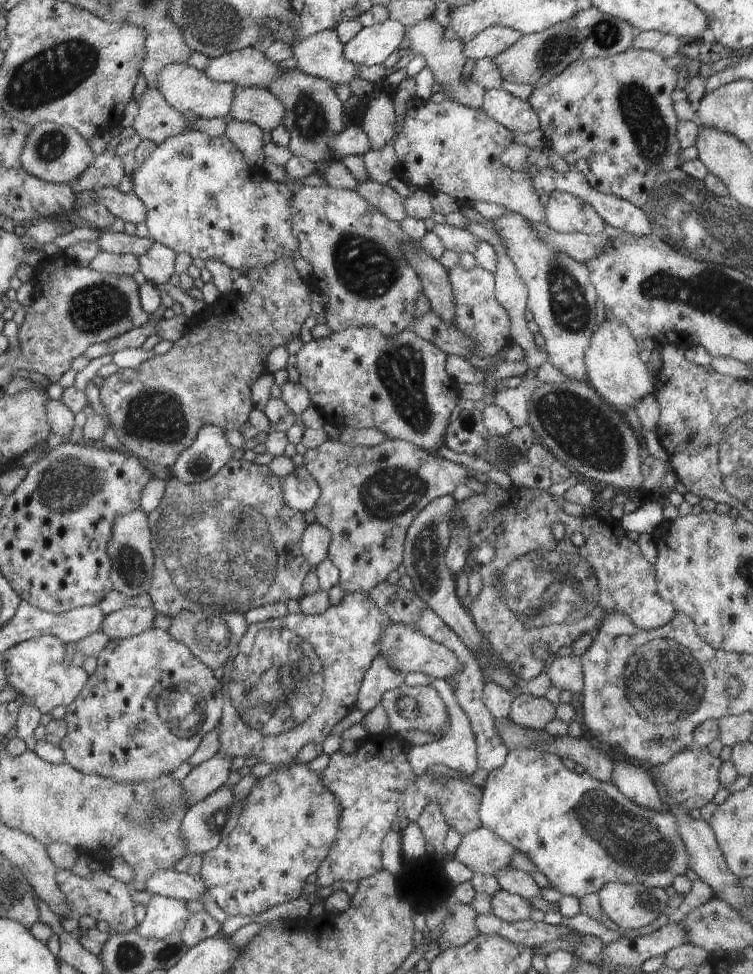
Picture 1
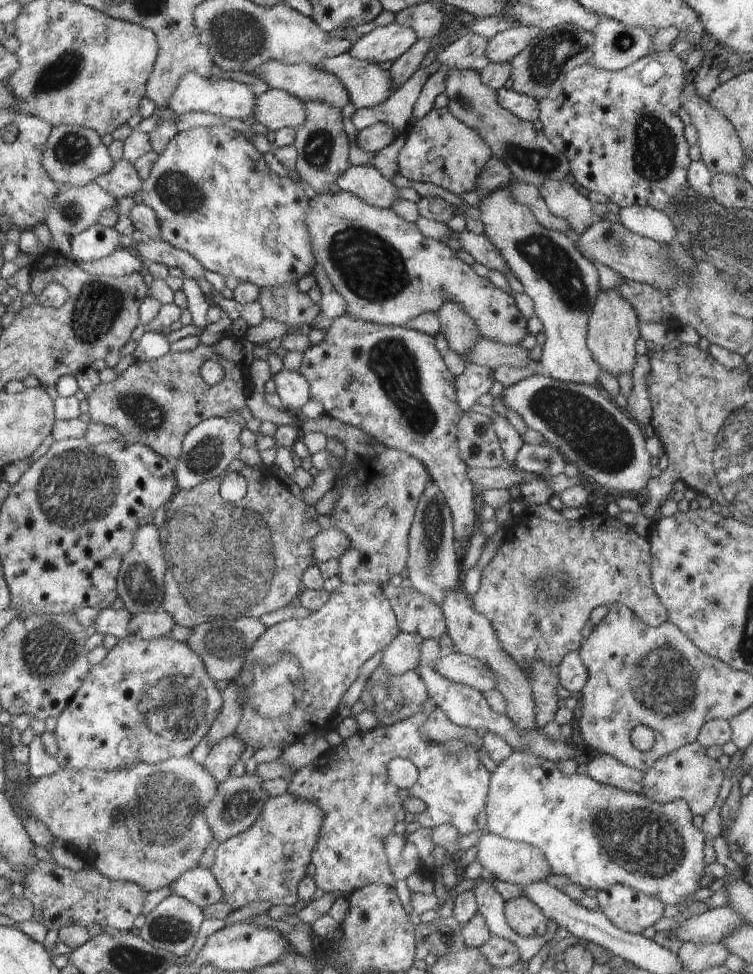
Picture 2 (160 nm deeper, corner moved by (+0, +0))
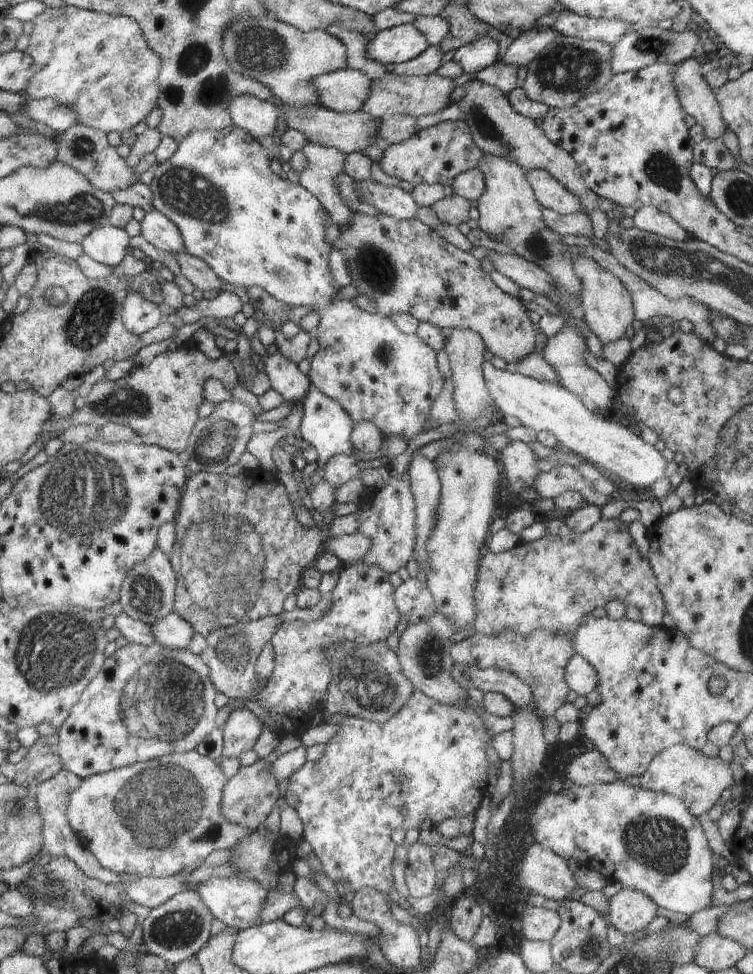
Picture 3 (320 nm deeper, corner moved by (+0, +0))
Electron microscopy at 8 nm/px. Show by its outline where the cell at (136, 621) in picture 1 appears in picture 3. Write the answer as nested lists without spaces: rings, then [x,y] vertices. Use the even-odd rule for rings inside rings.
[[[176,612],[151,625],[151,629],[157,642],[171,649],[188,649],[195,633],[194,627]]]

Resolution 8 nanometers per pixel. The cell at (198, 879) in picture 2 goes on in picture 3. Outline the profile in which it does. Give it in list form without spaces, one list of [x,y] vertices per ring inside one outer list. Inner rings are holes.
[[[211,877],[200,883],[195,891],[218,920],[222,920],[228,927],[234,927],[238,932],[265,922],[262,916],[262,904],[266,902],[270,890],[263,887],[256,879]]]

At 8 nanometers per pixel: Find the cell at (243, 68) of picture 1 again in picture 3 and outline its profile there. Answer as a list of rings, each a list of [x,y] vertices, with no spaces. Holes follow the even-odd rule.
[[[344,69],[326,73],[311,81],[320,97],[320,106],[339,113],[364,111],[371,95],[371,79],[364,71]]]

